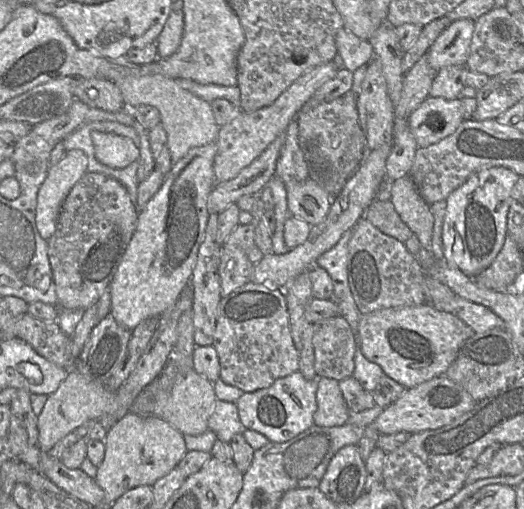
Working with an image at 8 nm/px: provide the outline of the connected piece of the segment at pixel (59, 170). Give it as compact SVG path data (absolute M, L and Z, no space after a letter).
M79 149L67 151L64 157L48 169L37 193L36 227L44 240L56 230L62 204L73 186L87 172L88 160Z

